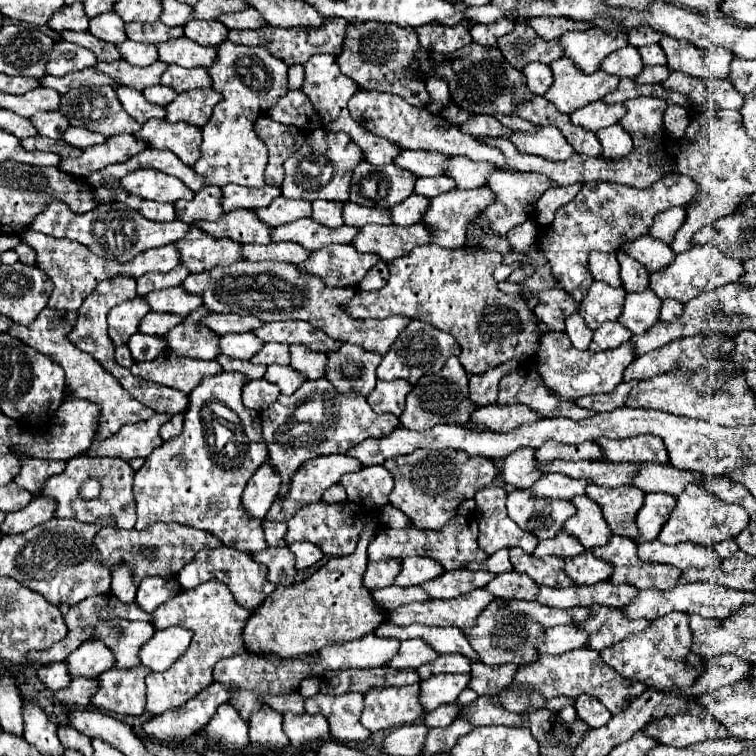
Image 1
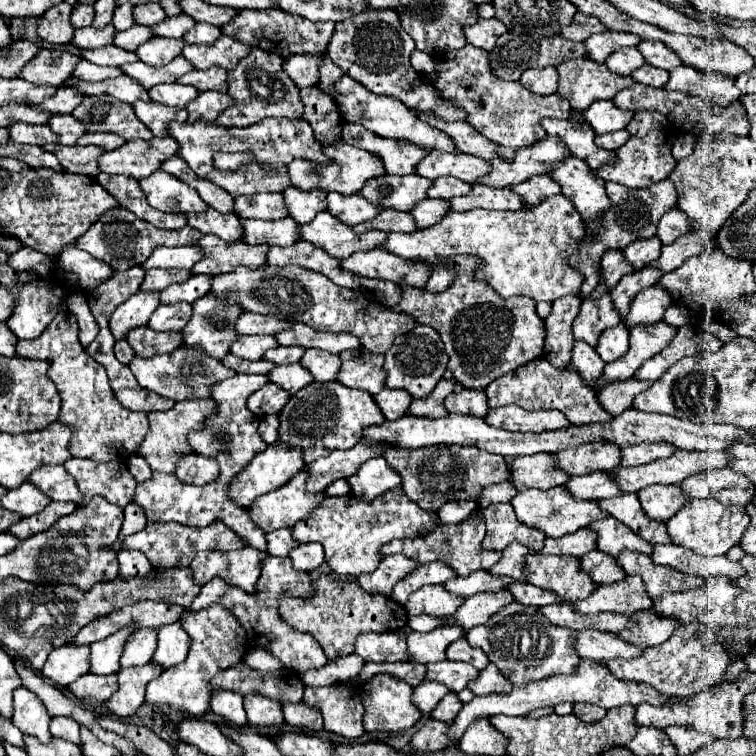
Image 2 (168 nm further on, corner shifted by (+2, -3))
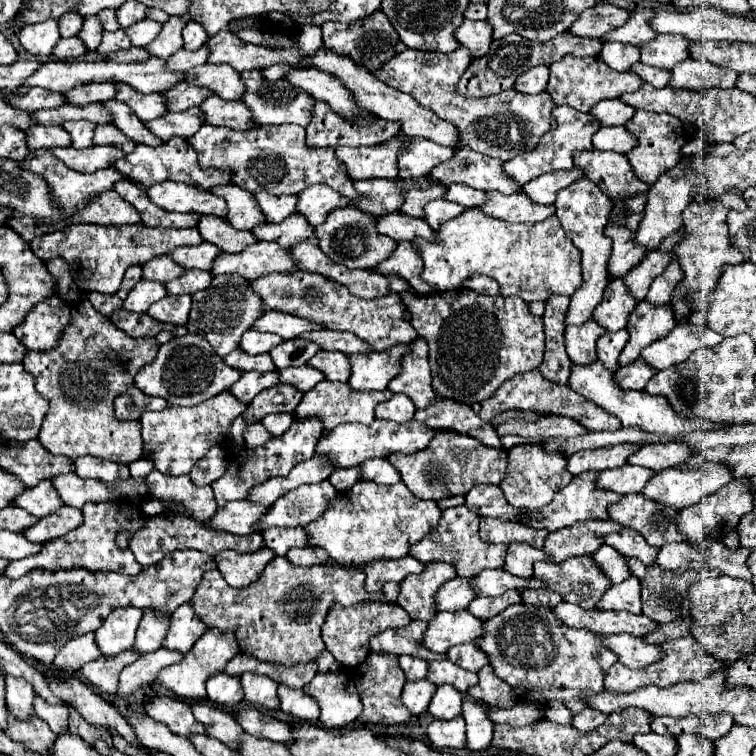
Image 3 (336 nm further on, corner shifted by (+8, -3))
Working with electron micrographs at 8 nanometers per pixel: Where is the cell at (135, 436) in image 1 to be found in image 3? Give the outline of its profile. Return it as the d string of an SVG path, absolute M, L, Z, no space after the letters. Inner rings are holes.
M221 392L199 406L167 406L163 412L145 412L141 416L145 442L143 456L149 458L161 474L189 474L195 462L203 458L211 446L227 440L231 422L243 414L245 408L247 404L239 402L231 392Z

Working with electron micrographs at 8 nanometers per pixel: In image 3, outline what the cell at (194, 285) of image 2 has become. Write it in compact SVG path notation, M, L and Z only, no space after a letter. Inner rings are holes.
M185 270L179 278L167 282L167 294L195 294L199 290L205 290L211 284L211 272L203 270Z

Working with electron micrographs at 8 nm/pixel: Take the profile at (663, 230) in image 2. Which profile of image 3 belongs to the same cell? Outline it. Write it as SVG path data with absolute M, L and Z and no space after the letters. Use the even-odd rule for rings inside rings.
M723 194L717 196L713 200L703 200L703 202L691 202L687 206L687 210L683 212L683 226L685 226L685 240L675 248L681 268L685 272L685 278L677 284L673 298L671 298L671 306L675 310L675 316L689 316L689 306L687 306L687 298L695 292L699 294L711 294L717 288L719 282L719 274L723 272L725 266L729 264L741 264L745 262L745 256L739 252L739 248L731 246L729 242L729 234L727 234L727 214L729 210L747 210L747 204L741 196L735 194Z

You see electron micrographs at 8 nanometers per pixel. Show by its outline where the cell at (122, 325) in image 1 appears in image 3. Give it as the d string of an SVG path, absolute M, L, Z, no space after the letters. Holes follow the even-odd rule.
M141 280L127 296L127 300L123 302L123 308L127 310L135 310L135 312L145 312L153 302L161 300L163 296L167 296L165 284L157 282L157 280Z

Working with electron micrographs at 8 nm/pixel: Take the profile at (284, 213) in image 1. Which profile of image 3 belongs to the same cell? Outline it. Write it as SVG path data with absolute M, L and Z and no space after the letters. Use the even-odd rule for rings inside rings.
M313 184L313 186L305 188L297 198L299 198L297 210L299 210L299 214L303 214L309 220L311 226L323 224L331 210L345 208L347 204L351 204L349 198L341 196L339 192L335 192L333 188L329 188L325 184Z

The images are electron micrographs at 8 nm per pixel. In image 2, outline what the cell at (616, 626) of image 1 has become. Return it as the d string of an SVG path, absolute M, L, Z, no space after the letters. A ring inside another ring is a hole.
M651 610L635 612L635 614L631 614L631 618L633 618L635 626L617 632L617 636L639 648L663 644L673 634L673 628L677 628L677 620L653 616Z

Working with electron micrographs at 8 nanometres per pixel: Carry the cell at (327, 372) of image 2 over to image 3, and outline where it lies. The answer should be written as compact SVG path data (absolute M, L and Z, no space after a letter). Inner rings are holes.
M319 350L311 360L309 366L321 370L327 380L339 380L347 382L351 376L351 364L349 356L343 352L329 352L329 350Z

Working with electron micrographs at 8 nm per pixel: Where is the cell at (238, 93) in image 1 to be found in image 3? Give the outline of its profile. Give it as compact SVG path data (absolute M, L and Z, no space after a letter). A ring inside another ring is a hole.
M243 72L241 76L243 76L245 84L247 84L247 92L243 96L243 102L251 108L255 122L259 122L259 124L285 124L285 122L293 122L293 124L299 124L299 126L307 126L311 122L315 98L311 94L307 94L305 90L295 88L287 80L267 82L267 80L263 80L261 72Z

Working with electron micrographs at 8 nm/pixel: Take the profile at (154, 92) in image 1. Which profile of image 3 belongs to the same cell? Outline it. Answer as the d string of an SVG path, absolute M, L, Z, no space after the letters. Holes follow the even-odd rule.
M181 82L173 90L165 92L165 96L169 100L167 108L169 108L169 112L185 112L193 106L199 106L211 94L213 92L207 88L199 88L199 86L191 86L187 82Z

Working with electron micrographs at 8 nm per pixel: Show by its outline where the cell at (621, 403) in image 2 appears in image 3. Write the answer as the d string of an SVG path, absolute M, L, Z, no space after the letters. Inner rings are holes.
M637 358L633 364L621 366L615 372L615 382L623 388L623 390L643 390L645 384L653 378L657 370L649 364L645 364L645 360Z

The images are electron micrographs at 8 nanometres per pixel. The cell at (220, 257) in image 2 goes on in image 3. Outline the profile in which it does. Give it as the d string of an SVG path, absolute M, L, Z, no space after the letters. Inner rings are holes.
M257 242L241 254L223 252L217 256L211 274L239 274L247 280L255 280L273 272L295 272L299 270L295 260L291 258L291 250L281 248L275 242Z

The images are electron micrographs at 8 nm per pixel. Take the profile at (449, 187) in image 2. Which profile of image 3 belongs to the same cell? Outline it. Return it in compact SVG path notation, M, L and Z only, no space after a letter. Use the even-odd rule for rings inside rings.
M463 184L447 186L447 196L445 198L449 202L457 202L457 204L461 204L465 208L479 208L479 206L483 206L489 200L487 192L475 190L475 188L467 188Z

